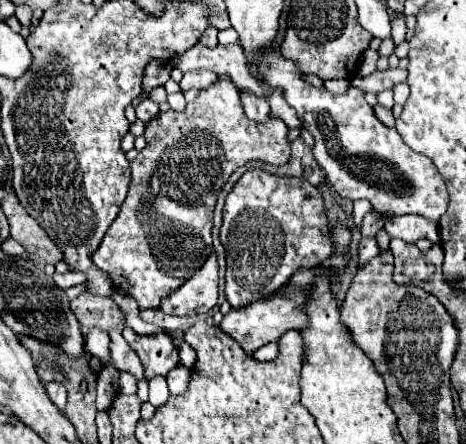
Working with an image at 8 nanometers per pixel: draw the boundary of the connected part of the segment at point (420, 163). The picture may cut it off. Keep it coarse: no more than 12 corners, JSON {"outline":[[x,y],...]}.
{"outline":[[255,54],[313,134],[337,194],[383,216],[441,218],[443,176],[375,118],[361,90],[317,90]]}

